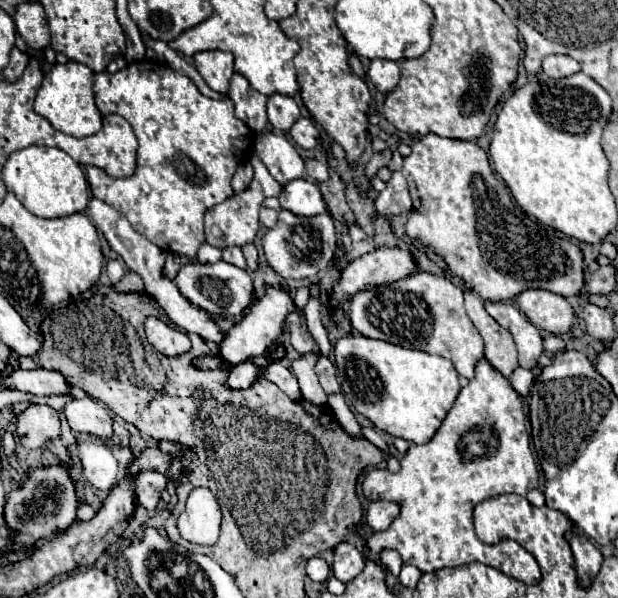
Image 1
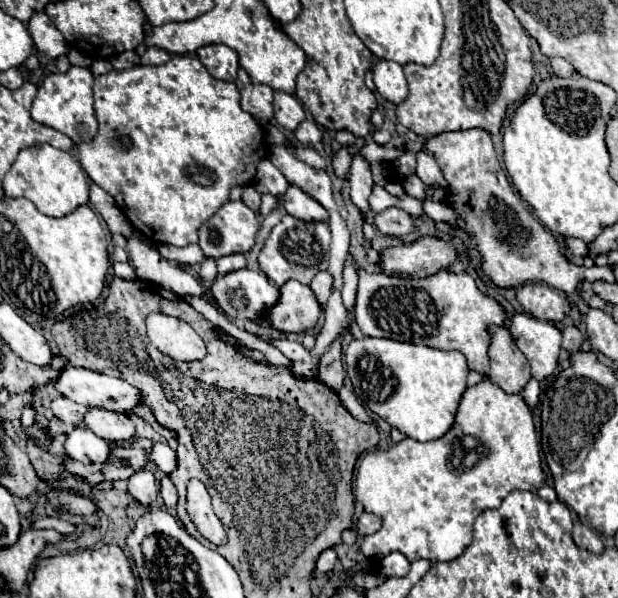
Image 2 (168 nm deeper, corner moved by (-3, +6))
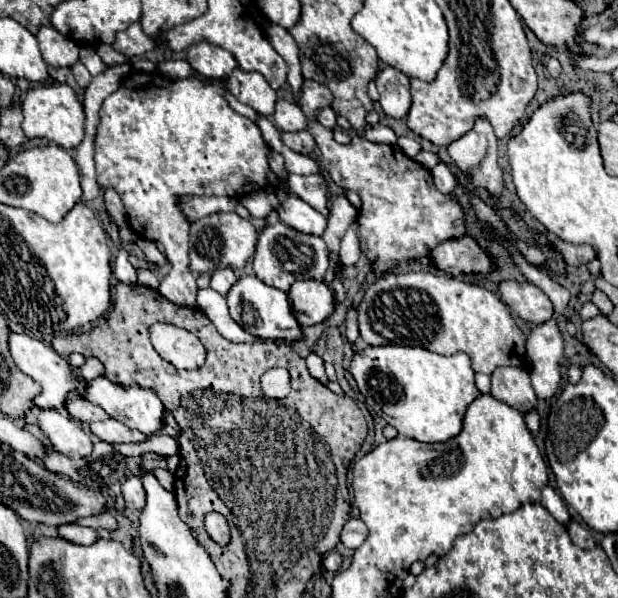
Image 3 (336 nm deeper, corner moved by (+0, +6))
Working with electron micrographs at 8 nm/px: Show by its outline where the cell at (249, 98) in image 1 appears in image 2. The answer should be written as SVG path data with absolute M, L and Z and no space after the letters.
M243 68L239 70L235 84L241 92L241 108L255 120L267 124L273 118L273 90L265 84L253 84Z

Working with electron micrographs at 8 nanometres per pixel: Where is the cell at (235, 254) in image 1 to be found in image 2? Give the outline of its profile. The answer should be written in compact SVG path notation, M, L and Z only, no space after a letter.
M231 254L231 256L223 256L217 260L217 274L229 274L233 270L241 270L245 268L245 256L243 254Z

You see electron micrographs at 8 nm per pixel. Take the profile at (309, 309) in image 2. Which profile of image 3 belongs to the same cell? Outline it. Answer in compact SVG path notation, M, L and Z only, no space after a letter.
M296 280L288 290L290 304L300 326L314 326L324 322L334 312L332 288L318 280Z

